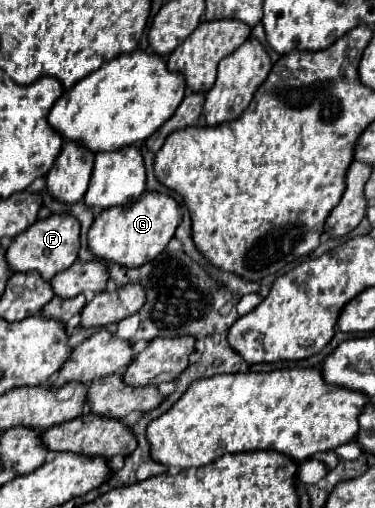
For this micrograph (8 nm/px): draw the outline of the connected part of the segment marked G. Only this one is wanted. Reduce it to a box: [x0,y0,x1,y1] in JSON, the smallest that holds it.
[88,191,182,267]

